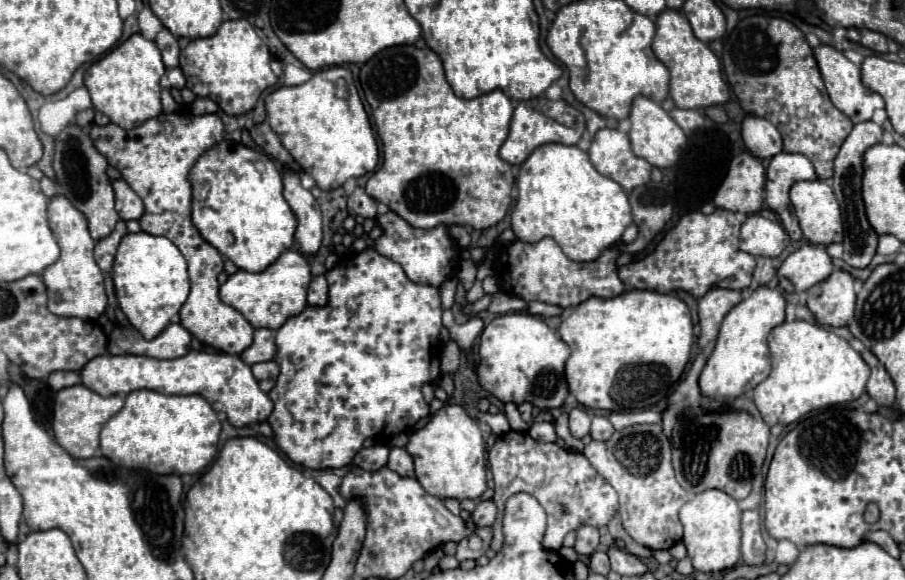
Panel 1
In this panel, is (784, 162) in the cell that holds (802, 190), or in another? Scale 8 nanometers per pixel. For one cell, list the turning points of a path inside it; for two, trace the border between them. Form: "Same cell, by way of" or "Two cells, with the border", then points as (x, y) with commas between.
Two cells, with the border (803, 241), (804, 235), (802, 234), (799, 220), (792, 210), (790, 190), (797, 181), (815, 180), (817, 178)

